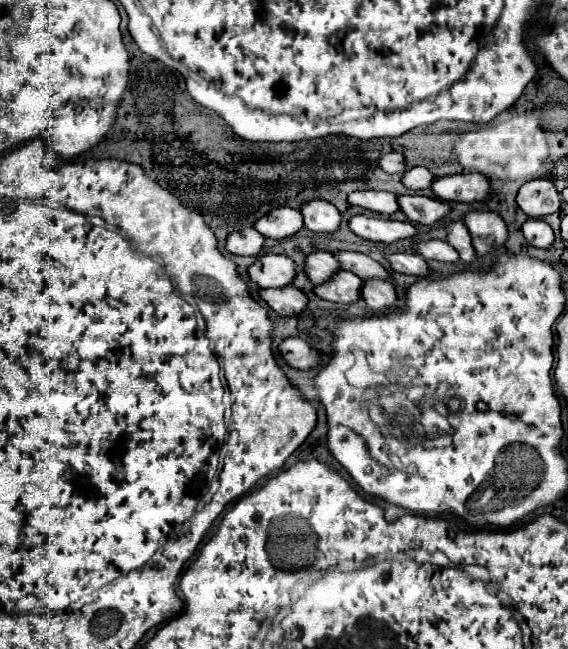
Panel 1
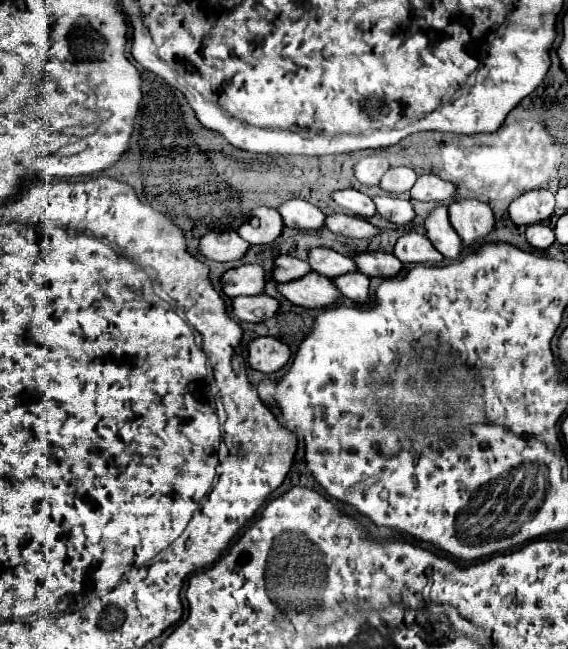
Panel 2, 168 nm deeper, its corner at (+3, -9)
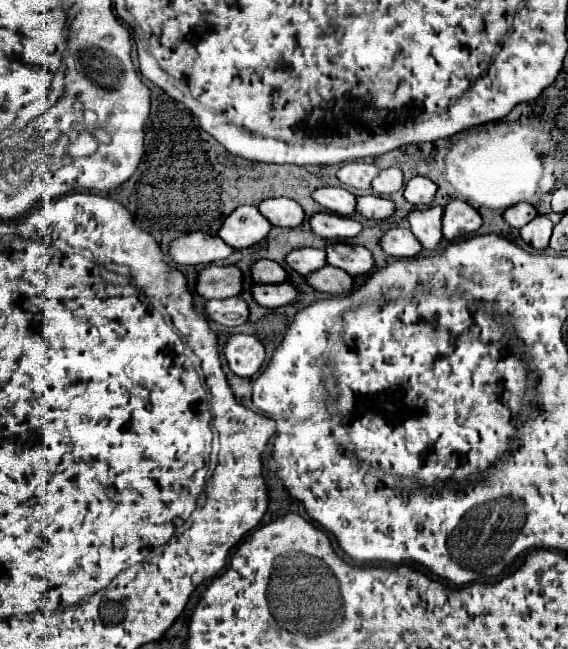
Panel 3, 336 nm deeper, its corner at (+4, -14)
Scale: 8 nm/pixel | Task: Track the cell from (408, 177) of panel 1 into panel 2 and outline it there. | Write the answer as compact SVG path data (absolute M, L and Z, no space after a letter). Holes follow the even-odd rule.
M390 167L388 173L384 173L380 187L388 193L404 193L410 191L416 183L416 173L410 167Z

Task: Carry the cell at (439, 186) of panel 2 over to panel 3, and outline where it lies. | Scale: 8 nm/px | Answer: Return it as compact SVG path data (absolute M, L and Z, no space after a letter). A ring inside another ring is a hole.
M415 176L415 178L411 178L411 180L405 184L403 196L405 196L407 202L411 202L411 204L417 206L417 204L427 204L427 202L431 202L433 196L435 196L435 192L437 192L437 186L435 186L429 178L425 178L425 176Z

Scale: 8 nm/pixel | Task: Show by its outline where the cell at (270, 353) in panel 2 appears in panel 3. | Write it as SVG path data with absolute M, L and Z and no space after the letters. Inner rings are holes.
M231 334L223 346L223 356L237 376L255 376L265 362L265 348L255 336Z

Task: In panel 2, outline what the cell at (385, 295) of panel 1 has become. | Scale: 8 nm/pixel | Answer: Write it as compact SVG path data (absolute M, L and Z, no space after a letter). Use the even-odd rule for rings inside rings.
M360 271L348 273L346 277L336 277L334 283L342 291L342 295L348 297L356 305L364 307L364 305L368 305L372 301L370 299L370 279Z

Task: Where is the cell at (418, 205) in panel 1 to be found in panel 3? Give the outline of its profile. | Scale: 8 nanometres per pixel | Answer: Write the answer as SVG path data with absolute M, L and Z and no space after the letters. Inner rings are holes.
M363 194L363 196L357 196L357 212L365 218L387 220L395 212L395 204L387 198L381 198L381 196Z

